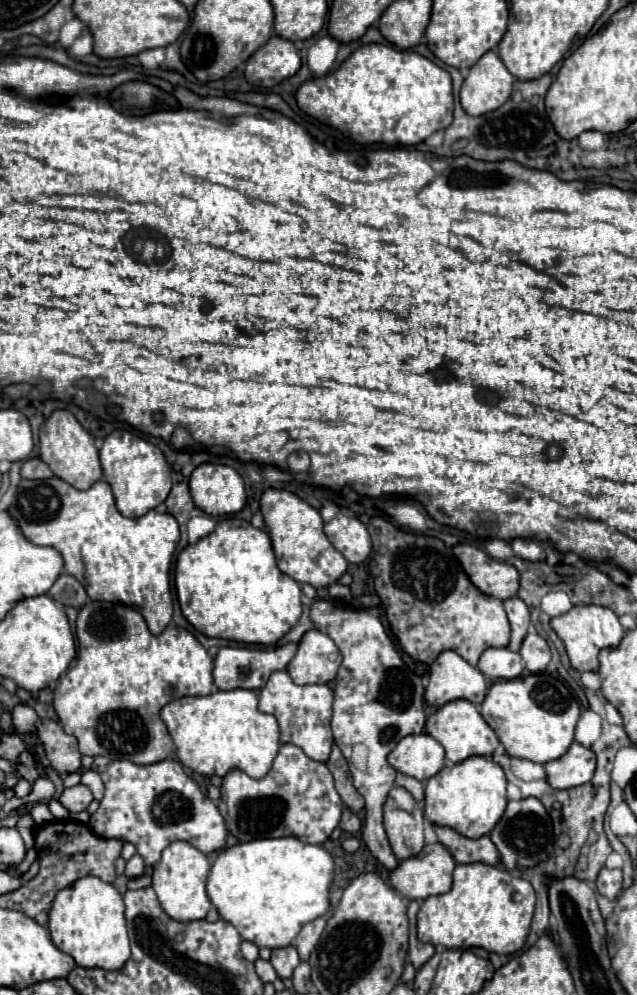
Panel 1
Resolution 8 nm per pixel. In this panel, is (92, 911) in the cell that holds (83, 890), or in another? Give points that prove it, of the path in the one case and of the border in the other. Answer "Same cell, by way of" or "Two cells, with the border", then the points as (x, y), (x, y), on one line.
Same cell, by way of (92, 907)

